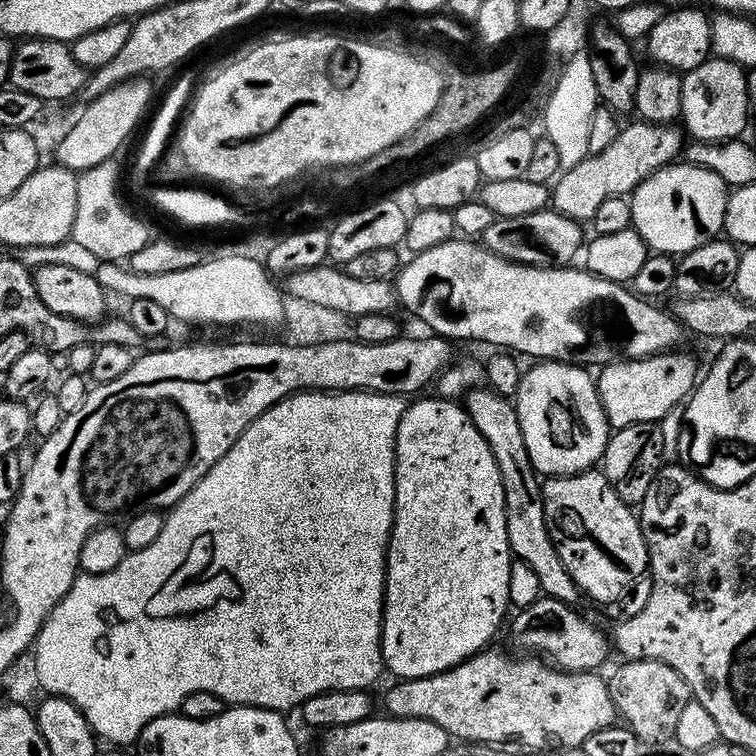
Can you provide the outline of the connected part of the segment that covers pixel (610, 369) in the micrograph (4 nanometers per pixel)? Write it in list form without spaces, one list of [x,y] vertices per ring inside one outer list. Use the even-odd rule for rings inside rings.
[[[681,350],[661,352],[659,356],[617,358],[601,367],[595,377],[596,389],[604,413],[613,429],[625,428],[638,422],[655,424],[663,421],[667,412],[681,407],[698,383],[696,360]]]

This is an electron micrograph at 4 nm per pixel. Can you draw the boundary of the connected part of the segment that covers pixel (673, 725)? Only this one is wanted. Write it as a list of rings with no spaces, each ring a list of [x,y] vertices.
[[[624,660],[618,674],[607,679],[610,698],[616,707],[617,717],[639,738],[641,745],[664,744],[671,741],[678,730],[678,717],[686,702],[692,699],[686,678],[666,662],[657,660]]]

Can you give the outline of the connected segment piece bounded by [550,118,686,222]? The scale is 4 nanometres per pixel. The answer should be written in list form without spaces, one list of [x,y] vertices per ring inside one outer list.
[[[641,118],[636,122],[637,124],[628,125],[625,123],[606,150],[586,155],[582,162],[561,171],[550,188],[551,207],[566,214],[571,220],[591,221],[598,211],[598,206],[601,206],[606,198],[627,197],[654,170],[673,163],[681,155],[686,136],[679,127],[652,124]]]

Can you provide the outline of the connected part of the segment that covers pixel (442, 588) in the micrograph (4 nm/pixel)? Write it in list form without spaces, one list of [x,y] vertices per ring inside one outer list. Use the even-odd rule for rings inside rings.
[[[431,394],[425,400],[415,400],[405,407],[396,431],[396,501],[392,537],[388,540],[388,561],[384,567],[384,617],[380,635],[385,669],[389,673],[392,671],[400,680],[417,680],[433,676],[442,670],[450,670],[475,652],[483,652],[495,641],[492,639],[495,638],[504,615],[506,620],[510,612],[508,591],[510,570],[514,561],[506,534],[506,498],[502,494],[502,478],[498,474],[494,454],[490,454],[490,446],[486,446],[486,438],[478,434],[474,422],[470,422],[467,412],[455,399],[441,399],[440,396]]]

